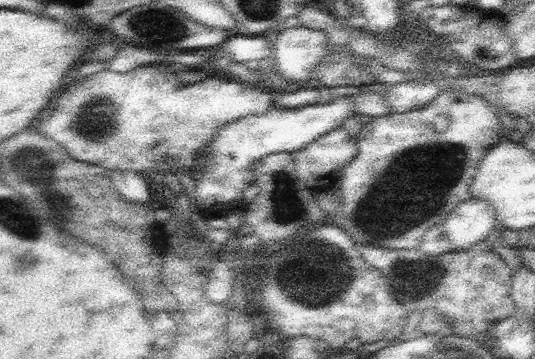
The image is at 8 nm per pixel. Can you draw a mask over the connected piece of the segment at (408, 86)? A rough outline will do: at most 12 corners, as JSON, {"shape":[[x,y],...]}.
{"shape":[[407,82],[387,87],[392,113],[425,108],[440,84]]}

